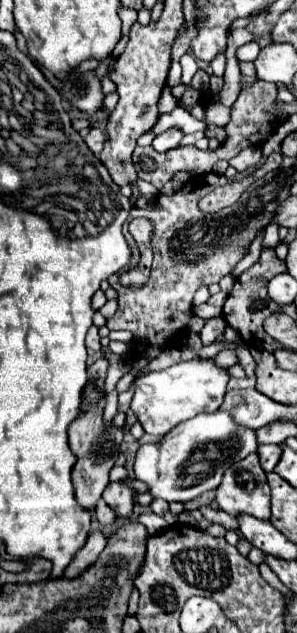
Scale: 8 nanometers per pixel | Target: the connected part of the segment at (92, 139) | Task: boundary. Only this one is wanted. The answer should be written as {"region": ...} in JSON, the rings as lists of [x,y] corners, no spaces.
{"region":[[[91,128],[91,132],[85,136],[85,144],[89,146],[89,150],[91,150],[95,156],[101,152],[103,142],[105,142],[105,134],[103,134],[101,130],[97,130],[97,128]]]}

